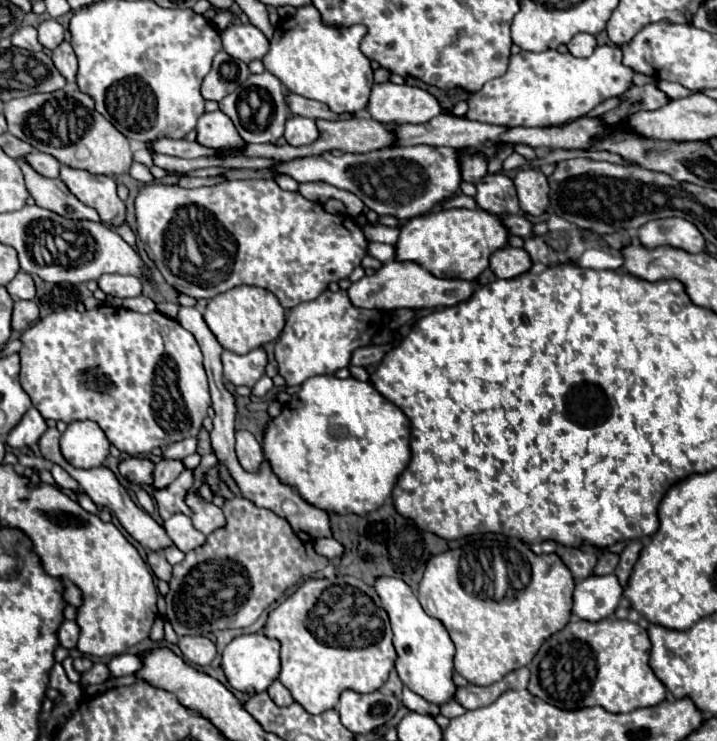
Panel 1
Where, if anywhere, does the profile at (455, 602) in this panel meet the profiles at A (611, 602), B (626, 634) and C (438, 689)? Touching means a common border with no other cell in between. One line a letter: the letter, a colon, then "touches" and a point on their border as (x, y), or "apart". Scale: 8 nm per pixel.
A: touches (572, 599)
B: touches (546, 640)
C: touches (444, 628)

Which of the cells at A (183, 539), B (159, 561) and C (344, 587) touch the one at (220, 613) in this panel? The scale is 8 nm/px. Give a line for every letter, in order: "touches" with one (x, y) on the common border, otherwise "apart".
A: touches (197, 546)
B: touches (171, 574)
C: touches (289, 592)

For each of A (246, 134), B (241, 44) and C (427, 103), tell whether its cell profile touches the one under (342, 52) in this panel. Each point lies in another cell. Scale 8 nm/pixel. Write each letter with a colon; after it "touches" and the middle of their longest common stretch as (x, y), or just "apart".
A: touches (277, 77)
B: touches (268, 50)
C: touches (368, 97)

